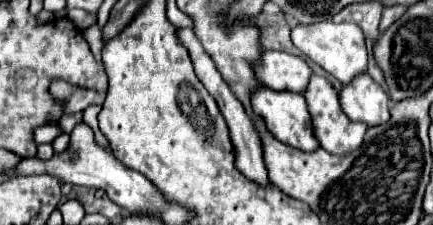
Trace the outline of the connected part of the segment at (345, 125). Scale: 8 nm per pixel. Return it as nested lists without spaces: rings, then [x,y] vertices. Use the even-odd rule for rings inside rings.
[[[313,76],[309,86],[307,86],[307,92],[305,92],[305,100],[307,100],[307,106],[309,106],[309,112],[311,112],[311,118],[313,118],[313,132],[319,140],[319,146],[331,154],[349,154],[353,152],[355,148],[361,146],[363,142],[363,136],[365,136],[365,130],[367,126],[361,124],[361,122],[353,122],[349,120],[349,116],[345,116],[341,112],[341,104],[339,104],[339,94],[337,90],[333,88],[333,84],[323,78],[323,76]]]

